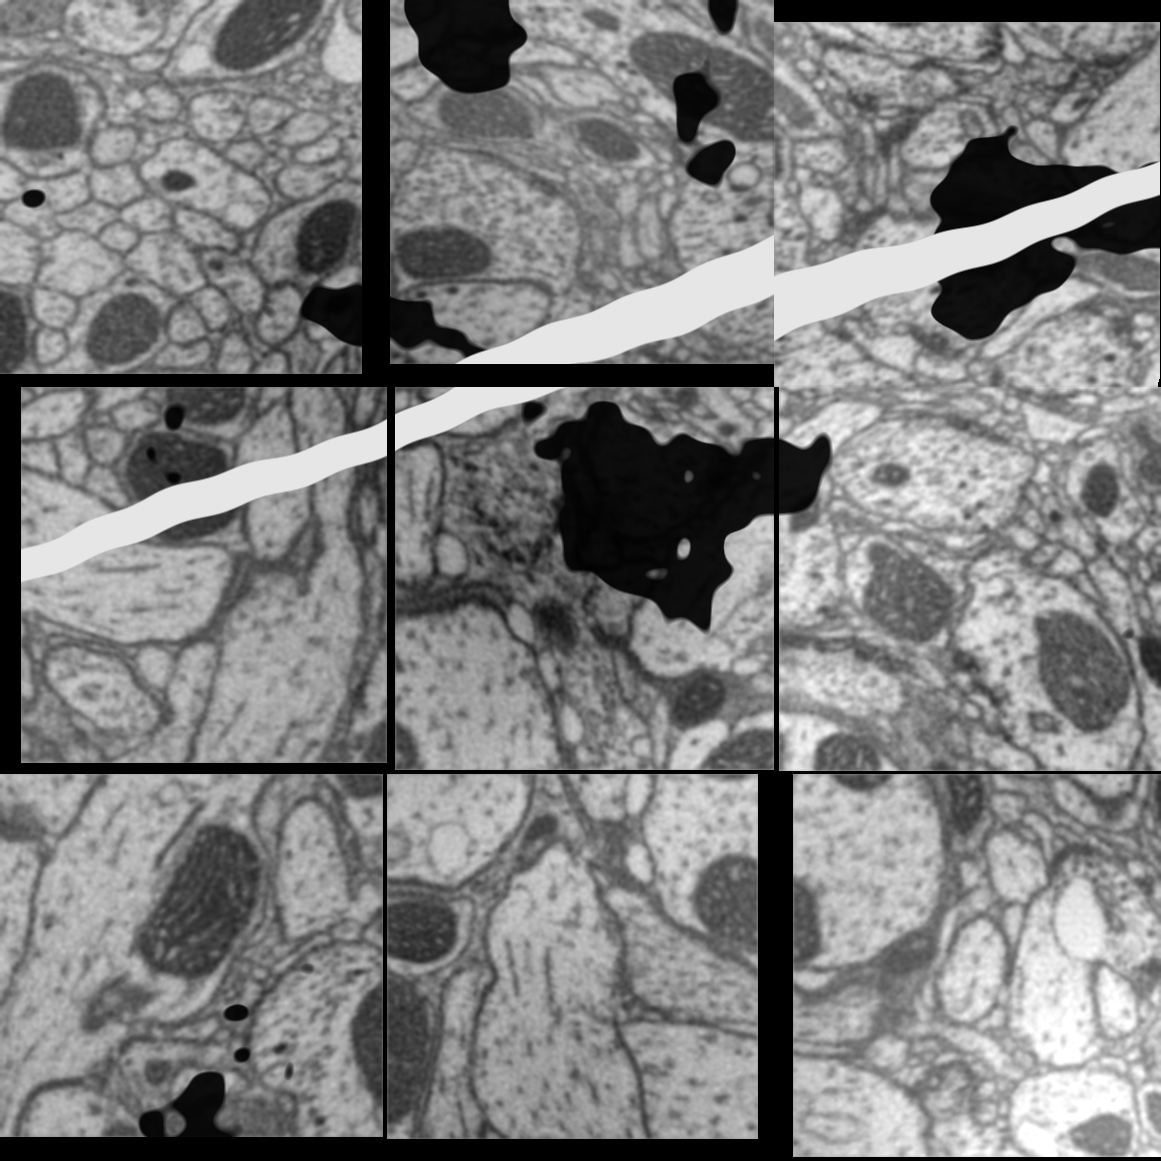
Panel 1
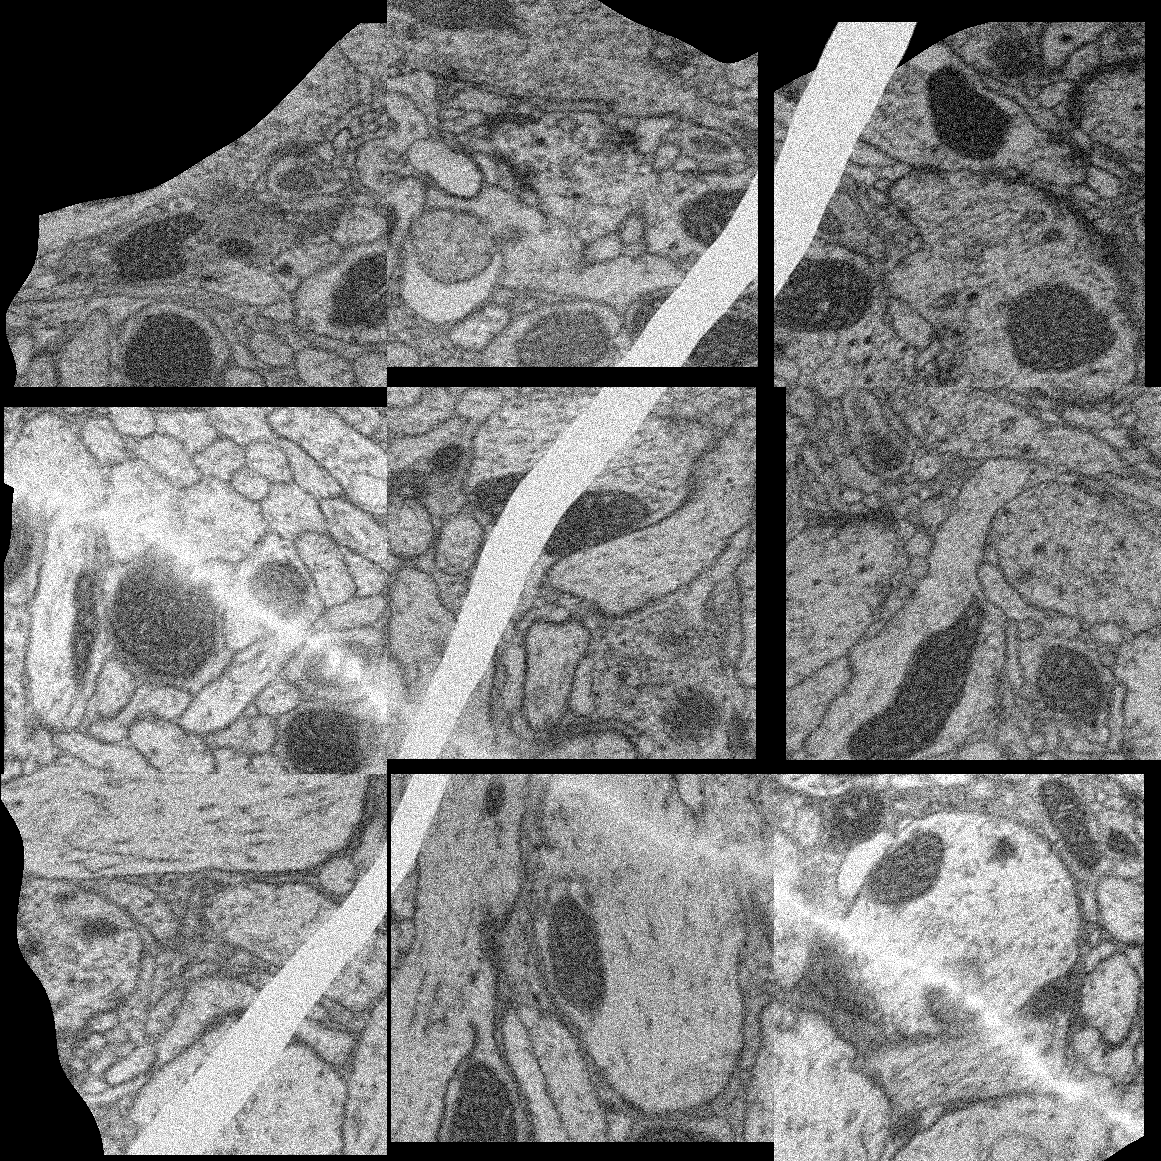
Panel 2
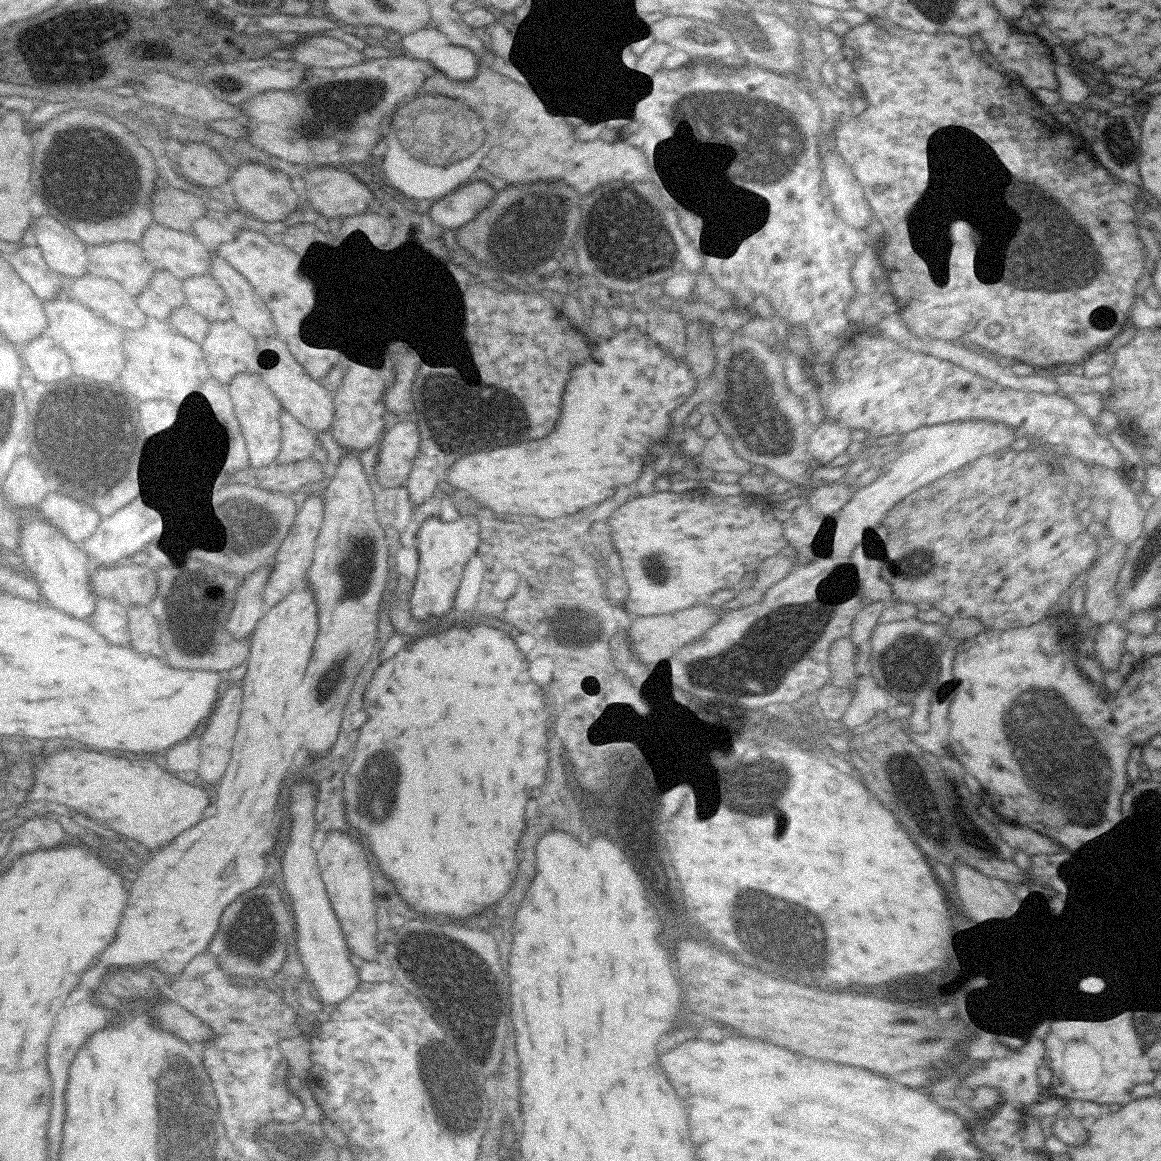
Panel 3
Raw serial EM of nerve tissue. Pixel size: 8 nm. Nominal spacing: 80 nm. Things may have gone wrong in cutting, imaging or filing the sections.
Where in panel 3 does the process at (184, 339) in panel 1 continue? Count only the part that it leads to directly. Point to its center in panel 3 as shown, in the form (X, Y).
(256, 408)

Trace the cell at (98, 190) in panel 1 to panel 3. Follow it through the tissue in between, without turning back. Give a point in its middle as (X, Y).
(179, 254)

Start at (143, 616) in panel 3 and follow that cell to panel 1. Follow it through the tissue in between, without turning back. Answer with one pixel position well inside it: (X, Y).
(103, 481)

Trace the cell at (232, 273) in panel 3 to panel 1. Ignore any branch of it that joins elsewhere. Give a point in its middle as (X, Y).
(202, 230)

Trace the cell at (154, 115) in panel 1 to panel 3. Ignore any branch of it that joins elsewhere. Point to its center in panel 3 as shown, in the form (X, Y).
(200, 163)

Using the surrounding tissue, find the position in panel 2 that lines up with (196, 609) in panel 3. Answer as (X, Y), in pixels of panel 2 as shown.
(317, 740)

